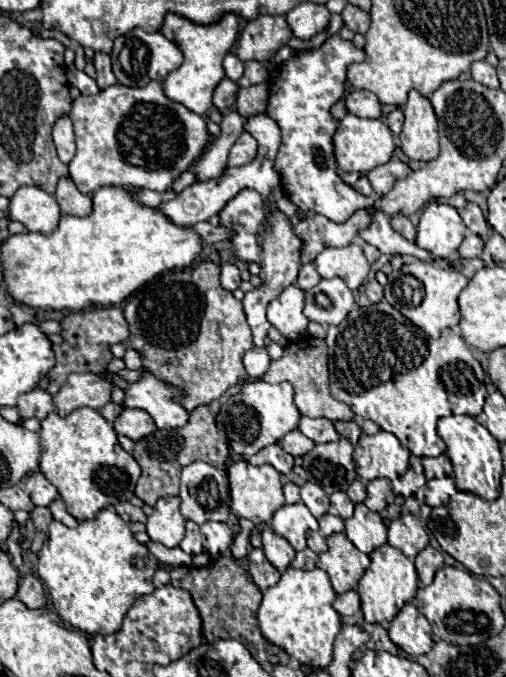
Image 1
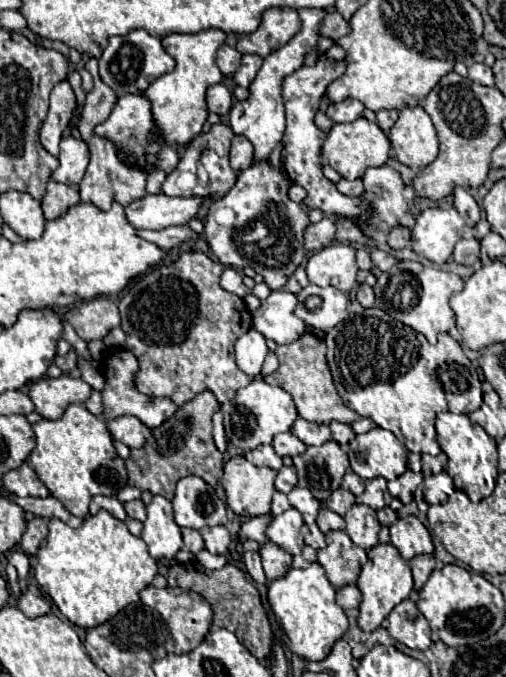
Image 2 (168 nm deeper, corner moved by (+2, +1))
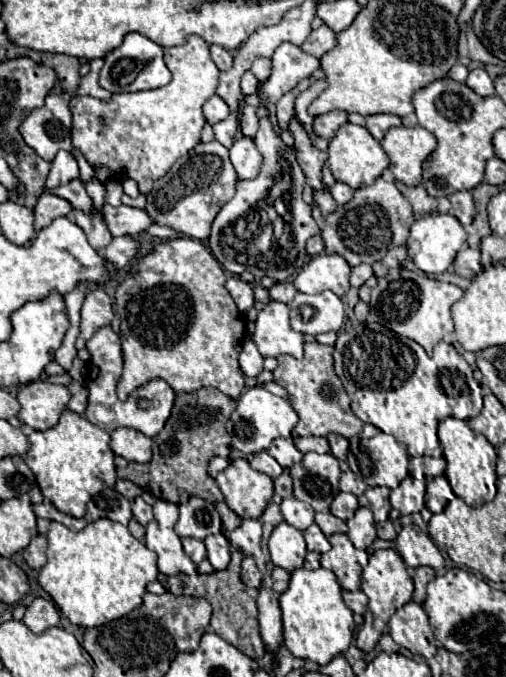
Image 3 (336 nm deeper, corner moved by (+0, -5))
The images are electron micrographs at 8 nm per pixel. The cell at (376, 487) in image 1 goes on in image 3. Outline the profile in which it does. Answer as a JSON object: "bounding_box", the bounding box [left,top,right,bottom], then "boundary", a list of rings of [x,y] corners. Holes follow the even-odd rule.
{"bounding_box":[360,486,390,522],"boundary":[[[376,486],[376,488],[368,488],[360,498],[360,506],[368,508],[374,512],[374,518],[376,522],[382,522],[382,520],[388,520],[388,512],[390,512],[390,500],[388,500],[388,494],[390,494],[390,488],[386,486]]]}

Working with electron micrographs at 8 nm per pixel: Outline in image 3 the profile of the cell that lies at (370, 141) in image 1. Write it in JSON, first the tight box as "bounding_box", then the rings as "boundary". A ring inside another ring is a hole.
{"bounding_box":[328,124,388,188],"boundary":[[[344,124],[336,132],[336,136],[328,144],[328,166],[338,182],[344,182],[348,186],[362,188],[370,186],[386,168],[388,168],[388,154],[380,146],[380,142],[364,128],[356,124]]]}

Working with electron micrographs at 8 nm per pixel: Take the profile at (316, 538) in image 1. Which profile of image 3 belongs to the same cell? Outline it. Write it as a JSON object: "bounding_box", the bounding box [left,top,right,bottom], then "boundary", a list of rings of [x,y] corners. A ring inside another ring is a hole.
{"bounding_box":[303,524,330,552],"boundary":[[[316,524],[308,526],[308,530],[304,530],[303,535],[304,538],[306,538],[308,551],[328,552],[328,550],[330,550],[330,542],[328,542],[328,538],[322,534],[322,530],[320,530]]]}

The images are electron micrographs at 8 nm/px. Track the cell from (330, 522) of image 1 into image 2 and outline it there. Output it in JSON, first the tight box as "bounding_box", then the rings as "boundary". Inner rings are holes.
{"bounding_box":[316,508,346,534],"boundary":[[[320,508],[316,524],[318,524],[318,528],[320,528],[324,534],[330,532],[330,530],[344,530],[344,526],[346,526],[344,518],[338,516],[336,512],[330,512],[328,508]]]}

